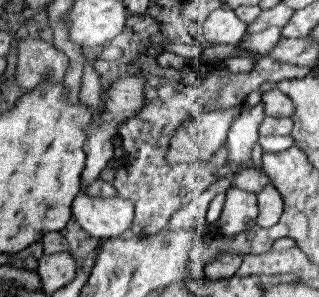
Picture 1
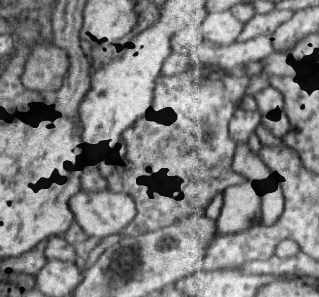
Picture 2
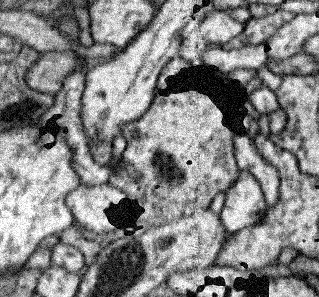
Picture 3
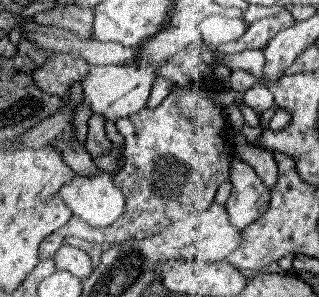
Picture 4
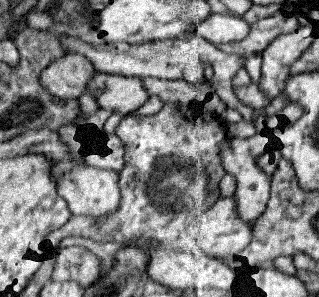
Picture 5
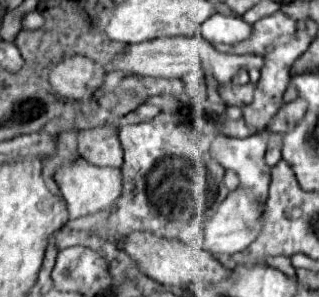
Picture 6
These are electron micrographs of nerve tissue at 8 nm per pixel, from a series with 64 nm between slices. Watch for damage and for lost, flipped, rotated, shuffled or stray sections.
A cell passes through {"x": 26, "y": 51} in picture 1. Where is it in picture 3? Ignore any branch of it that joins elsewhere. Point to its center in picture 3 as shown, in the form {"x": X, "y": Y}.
{"x": 48, "y": 76}

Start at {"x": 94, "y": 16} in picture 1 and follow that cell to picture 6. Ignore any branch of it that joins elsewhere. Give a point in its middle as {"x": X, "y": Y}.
{"x": 174, "y": 11}

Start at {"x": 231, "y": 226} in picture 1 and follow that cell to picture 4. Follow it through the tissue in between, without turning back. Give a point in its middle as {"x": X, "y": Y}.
{"x": 250, "y": 199}

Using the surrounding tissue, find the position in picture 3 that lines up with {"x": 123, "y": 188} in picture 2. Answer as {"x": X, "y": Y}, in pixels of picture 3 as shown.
{"x": 123, "y": 188}

